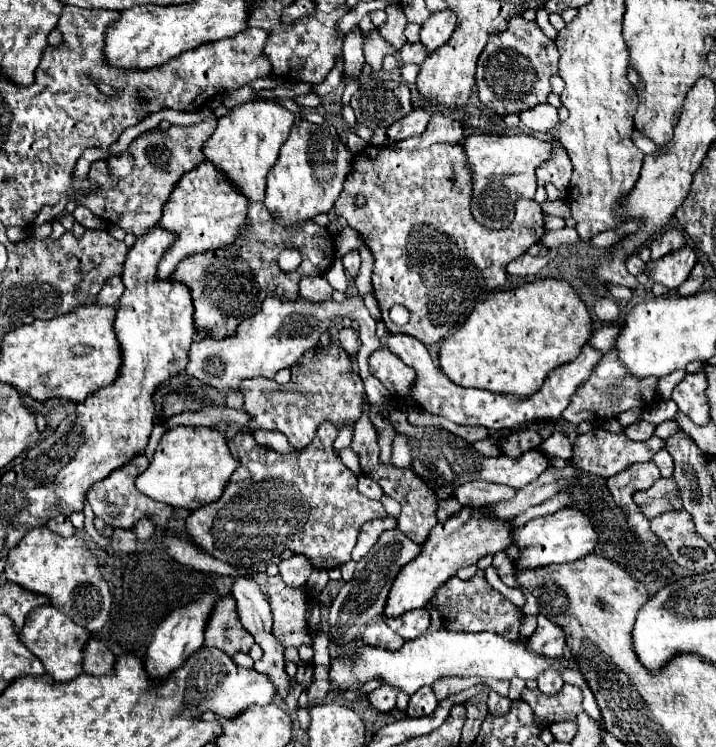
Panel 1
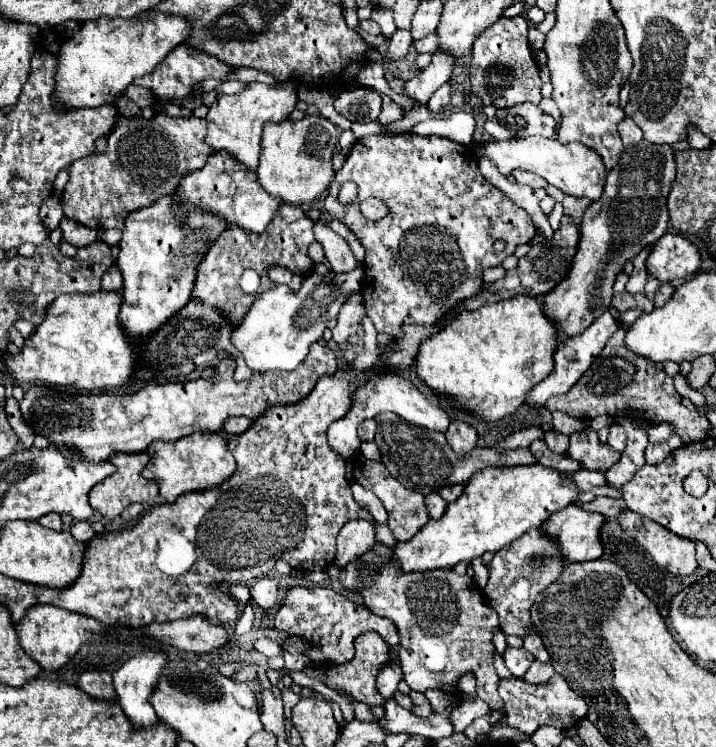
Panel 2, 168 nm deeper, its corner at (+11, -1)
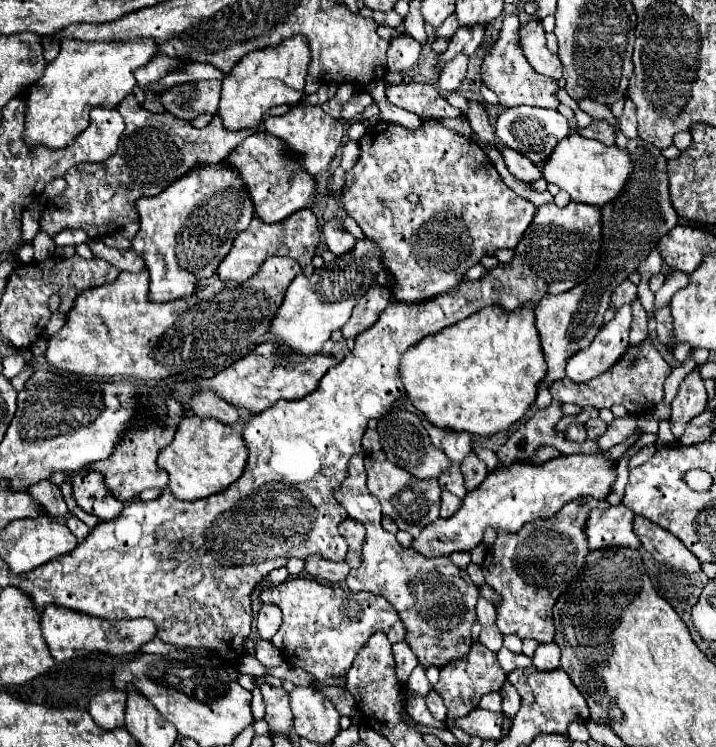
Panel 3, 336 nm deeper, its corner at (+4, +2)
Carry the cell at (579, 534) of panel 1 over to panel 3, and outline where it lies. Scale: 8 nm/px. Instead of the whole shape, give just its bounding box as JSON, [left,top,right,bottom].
[586,503,640,551]

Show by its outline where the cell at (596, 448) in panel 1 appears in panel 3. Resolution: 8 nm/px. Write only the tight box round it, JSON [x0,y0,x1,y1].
[586,419,606,439]

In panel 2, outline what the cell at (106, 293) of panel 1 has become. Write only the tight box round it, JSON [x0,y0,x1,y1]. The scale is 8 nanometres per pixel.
[101,266,121,292]

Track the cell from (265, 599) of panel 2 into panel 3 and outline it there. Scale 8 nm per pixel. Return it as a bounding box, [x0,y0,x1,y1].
[258,605,282,641]

